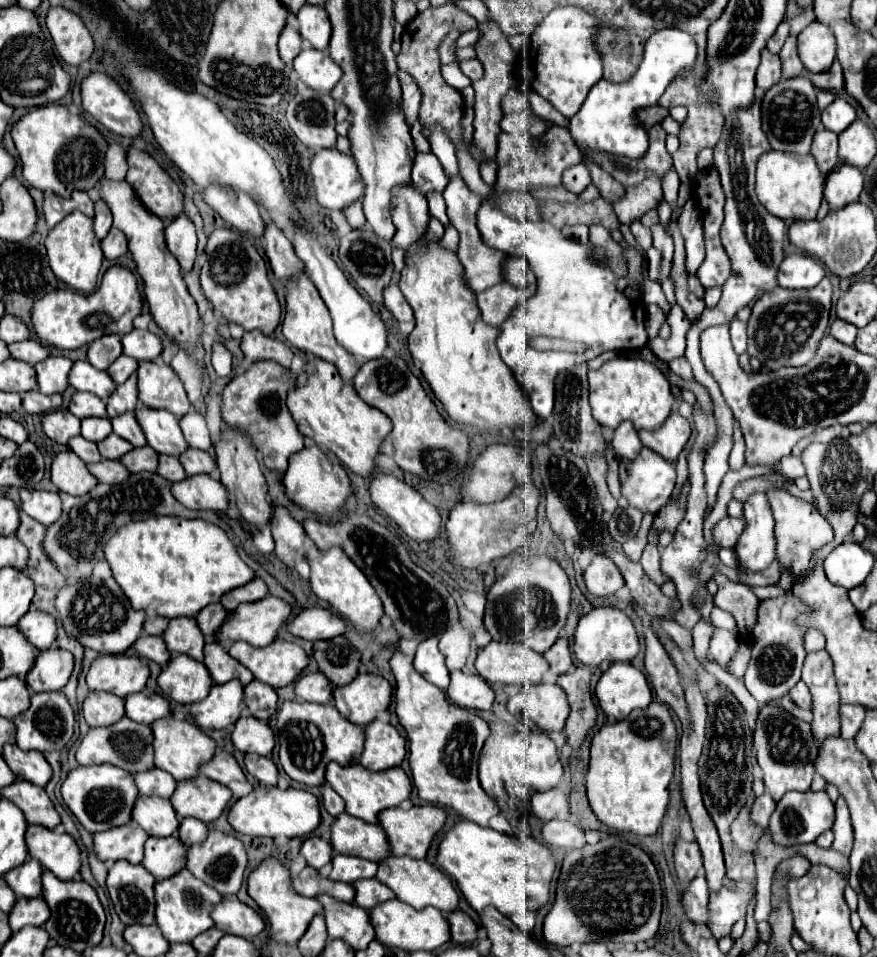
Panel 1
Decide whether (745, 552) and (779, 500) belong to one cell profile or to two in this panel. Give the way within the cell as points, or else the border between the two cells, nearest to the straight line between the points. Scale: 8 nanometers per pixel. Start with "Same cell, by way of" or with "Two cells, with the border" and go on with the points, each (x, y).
Two cells, with the border (766, 492), (766, 497), (768, 498), (770, 509), (772, 510), (772, 515), (774, 516), (775, 521), (777, 560)

